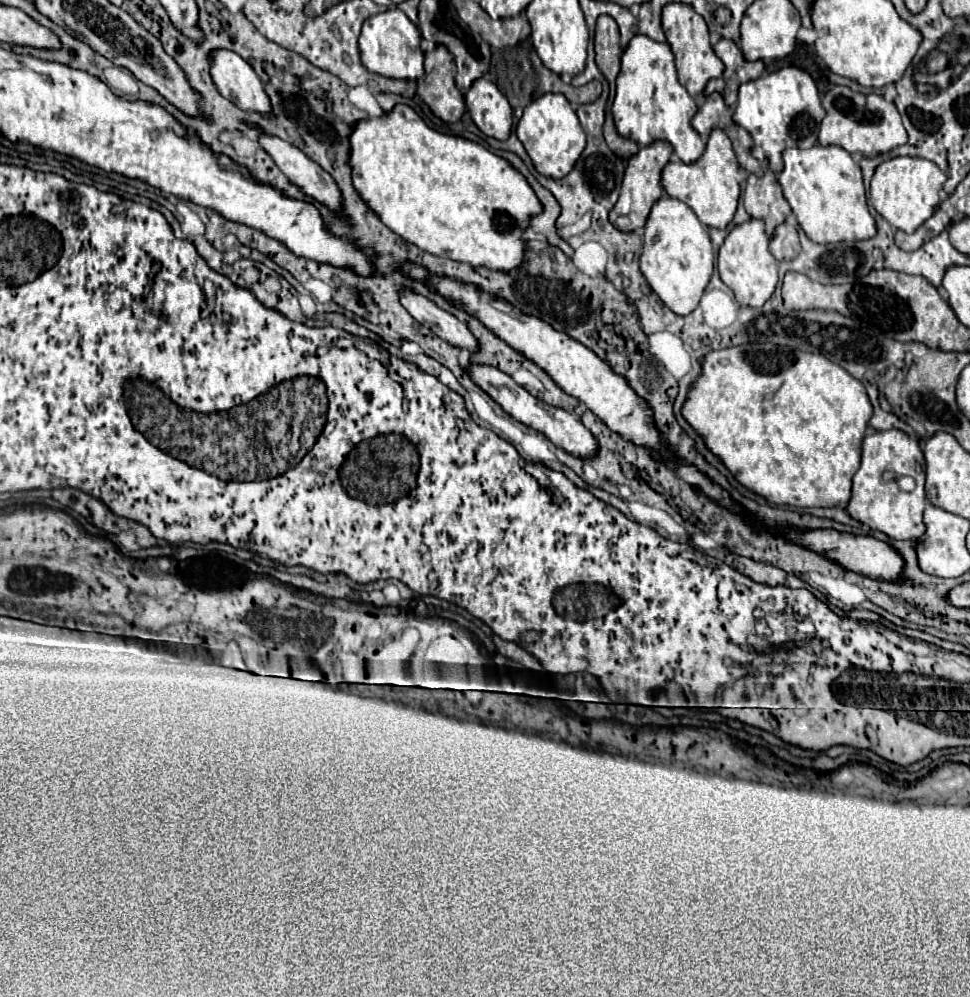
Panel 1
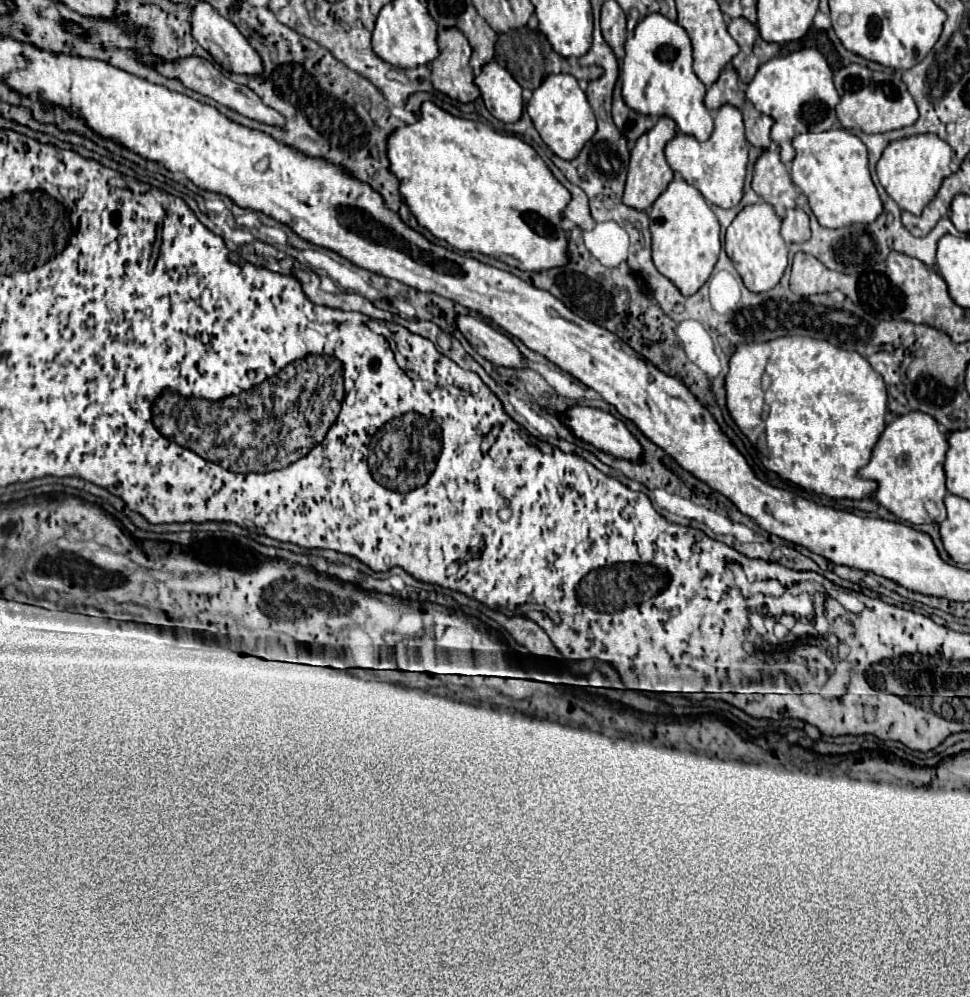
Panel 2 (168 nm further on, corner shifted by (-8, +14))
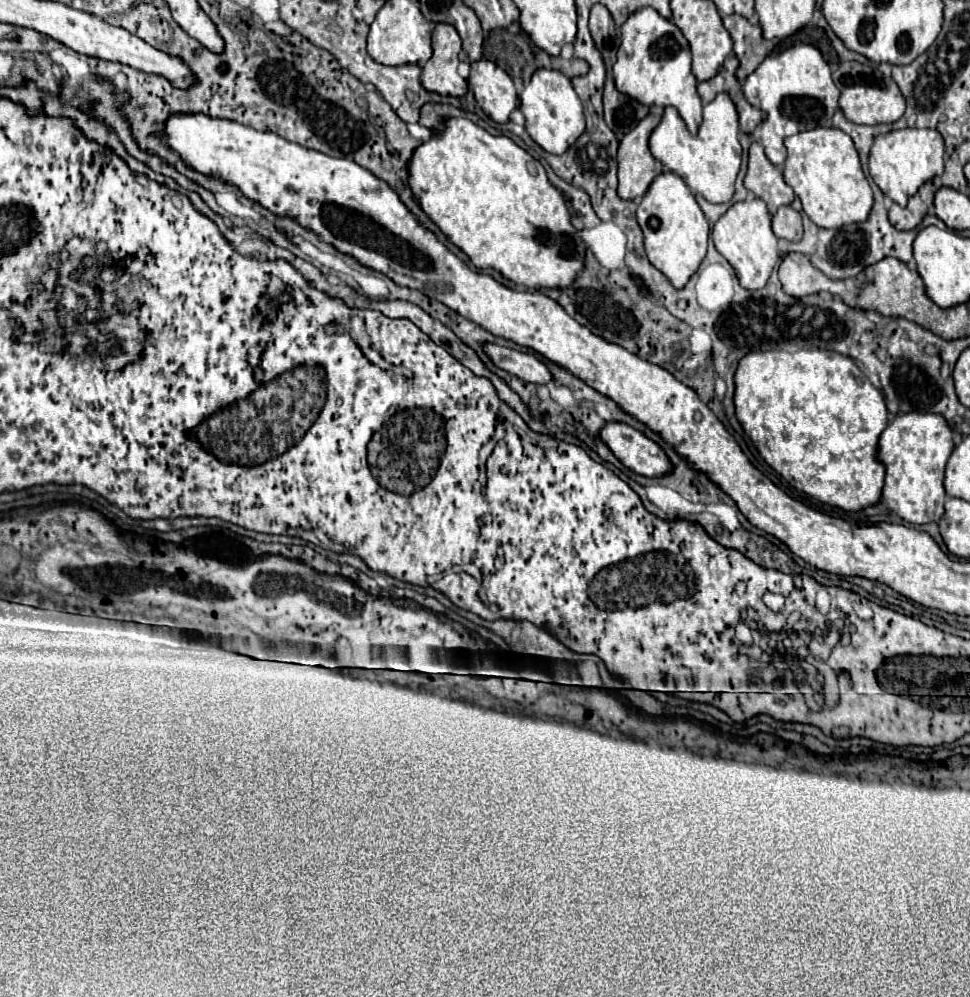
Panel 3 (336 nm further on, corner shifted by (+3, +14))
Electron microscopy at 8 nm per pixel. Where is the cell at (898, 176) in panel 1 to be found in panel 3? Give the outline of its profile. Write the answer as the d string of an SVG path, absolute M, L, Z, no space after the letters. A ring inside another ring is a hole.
M894 129L874 139L870 149L870 175L884 195L900 207L918 191L922 183L944 171L944 139L936 129Z

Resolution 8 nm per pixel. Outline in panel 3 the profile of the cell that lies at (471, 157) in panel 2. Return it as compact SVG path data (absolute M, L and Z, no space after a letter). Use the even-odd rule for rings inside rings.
M448 119L446 129L436 131L430 141L422 143L410 161L410 189L420 201L424 213L458 245L478 269L494 269L508 281L530 289L568 289L576 273L586 265L586 251L578 229L572 225L572 213L564 193L550 185L544 167L520 149L512 139L494 137L468 119Z

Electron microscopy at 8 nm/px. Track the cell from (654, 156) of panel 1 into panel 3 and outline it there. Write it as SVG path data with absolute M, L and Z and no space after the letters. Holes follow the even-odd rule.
M648 113L636 129L628 131L618 147L618 195L622 199L636 199L646 193L652 179L662 173L660 161L656 161L648 149L648 137L660 123L660 113Z

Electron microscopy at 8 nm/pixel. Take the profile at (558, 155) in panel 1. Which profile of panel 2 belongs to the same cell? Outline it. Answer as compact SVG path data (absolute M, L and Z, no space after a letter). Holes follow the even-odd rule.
M565 73L549 75L535 91L531 101L527 103L527 113L533 119L535 129L539 131L543 143L561 159L575 159L579 149L593 137L595 133L595 115L591 105L587 103L585 93L577 85L577 79Z

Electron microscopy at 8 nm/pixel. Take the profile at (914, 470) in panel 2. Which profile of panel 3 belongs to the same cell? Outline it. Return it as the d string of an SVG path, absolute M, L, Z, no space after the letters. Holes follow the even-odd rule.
M936 413L898 415L882 433L878 445L878 459L886 465L882 501L890 507L890 511L908 523L940 521L946 501L944 467L954 449L948 421Z

